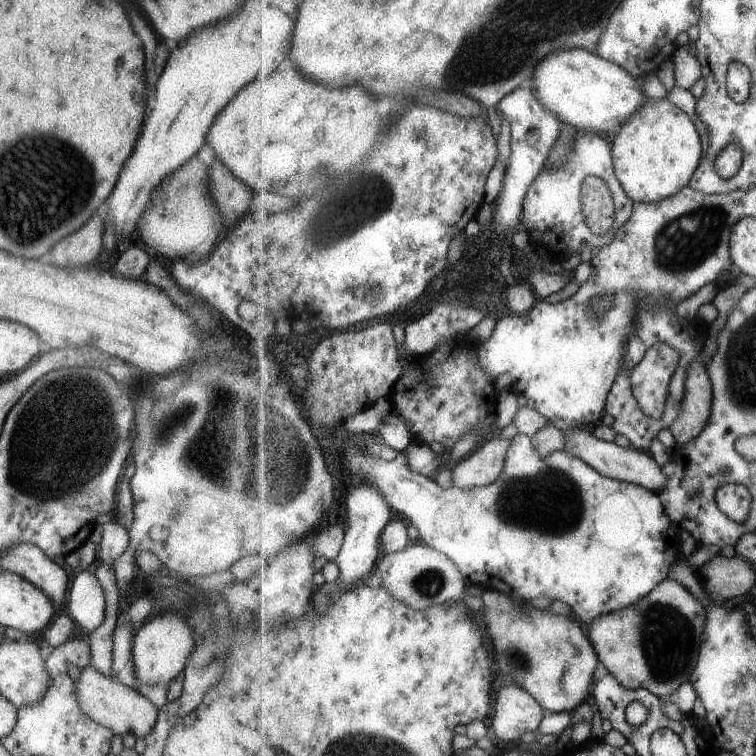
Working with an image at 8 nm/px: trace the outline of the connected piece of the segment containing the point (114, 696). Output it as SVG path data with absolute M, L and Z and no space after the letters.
M92 665L82 668L76 688L80 708L92 720L109 728L114 735L122 737L124 734L134 734L136 738L145 738L156 724L159 709L149 698L140 694L136 688L104 676Z

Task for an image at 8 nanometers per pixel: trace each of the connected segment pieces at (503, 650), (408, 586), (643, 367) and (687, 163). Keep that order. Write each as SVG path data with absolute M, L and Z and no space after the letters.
M486 589L482 597L498 664L511 683L526 687L545 709L554 713L574 713L584 702L593 700L601 658L584 630L585 623L573 614L554 615L549 608L536 610L529 602L527 613L520 614L522 606L500 589Z
M416 544L404 550L386 554L380 559L375 572L384 583L382 587L418 610L432 608L448 600L460 602L460 598L466 594L466 588L470 584L461 571L461 566L454 562L450 555L430 545Z
M666 342L655 344L646 358L633 370L632 388L642 410L655 419L664 416L667 395L674 373L681 363L681 352Z
M668 97L655 101L650 99L644 107L630 117L630 120L621 128L621 131L614 137L613 155L615 167L620 177L620 182L626 187L626 192L635 202L655 203L663 201L669 196L678 194L682 189L690 185L694 173L702 162L704 144L702 134L696 126L697 121L692 120Z

